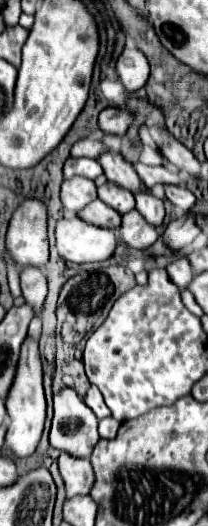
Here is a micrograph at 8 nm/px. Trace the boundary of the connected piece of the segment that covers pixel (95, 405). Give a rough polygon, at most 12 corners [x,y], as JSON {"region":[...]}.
{"region":[[90,386],[84,402],[98,418],[110,416],[96,386]]}

